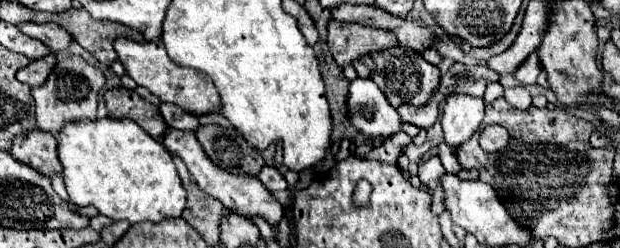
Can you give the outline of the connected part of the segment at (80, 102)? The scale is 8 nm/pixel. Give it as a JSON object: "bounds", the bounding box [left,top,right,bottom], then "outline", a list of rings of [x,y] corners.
{"bounds":[31,55,105,135],"outline":[[[69,55],[65,59],[59,59],[57,67],[49,75],[49,79],[41,85],[31,89],[31,95],[35,99],[35,115],[37,115],[37,129],[57,135],[61,127],[69,121],[81,121],[81,119],[95,119],[97,115],[97,93],[103,87],[105,77],[103,73],[85,63],[77,55]]]}

